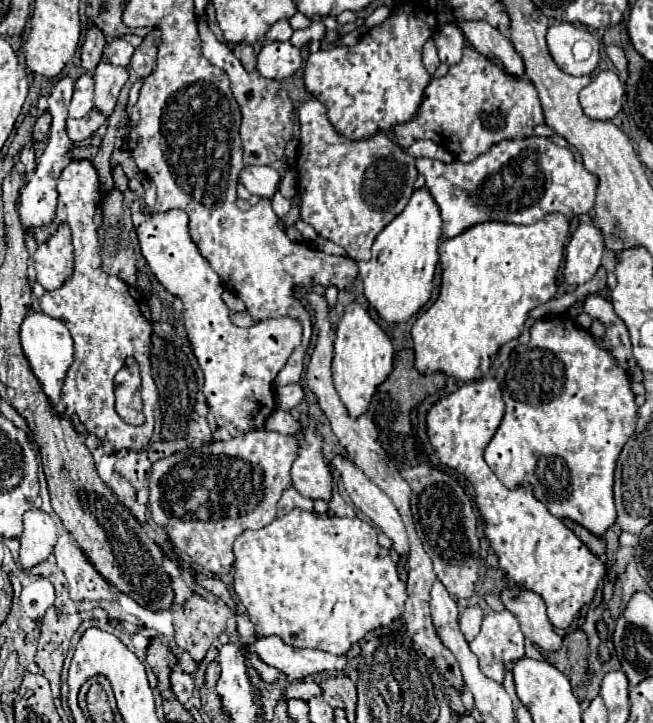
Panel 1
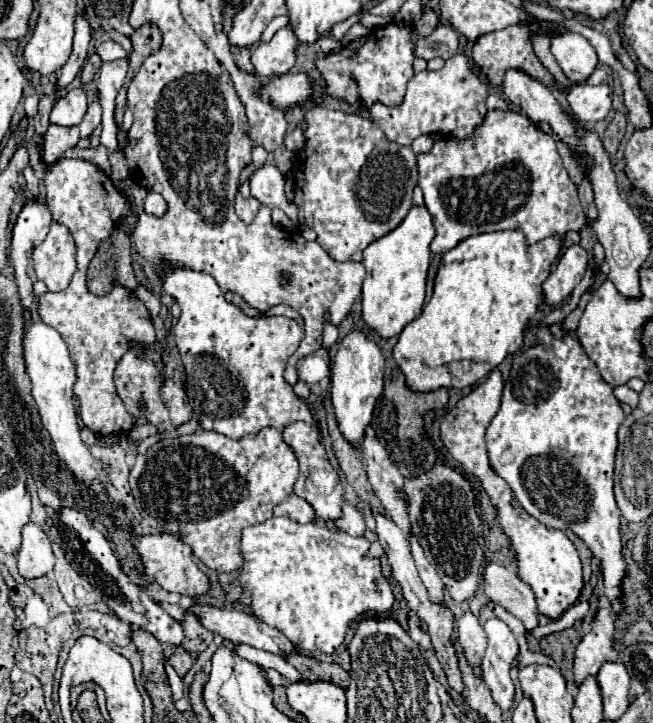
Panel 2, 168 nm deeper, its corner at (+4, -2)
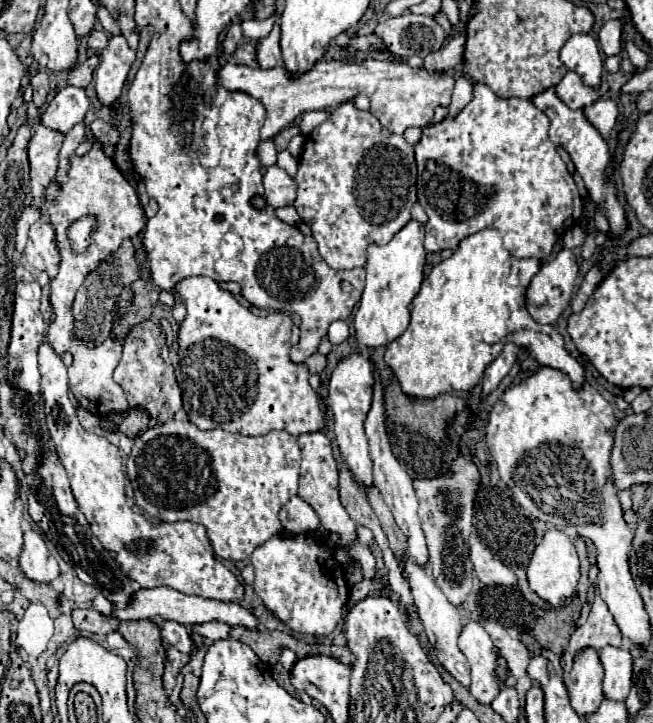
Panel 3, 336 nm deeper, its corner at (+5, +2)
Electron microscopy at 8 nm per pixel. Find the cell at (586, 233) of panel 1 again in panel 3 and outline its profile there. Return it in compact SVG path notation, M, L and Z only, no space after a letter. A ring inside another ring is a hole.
M568 248L560 250L552 262L542 264L526 292L526 308L530 316L540 324L554 324L570 304L576 278L578 264Z

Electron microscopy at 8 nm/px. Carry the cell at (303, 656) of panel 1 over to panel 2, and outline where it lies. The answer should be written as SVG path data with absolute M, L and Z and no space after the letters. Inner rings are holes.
M199 602L191 604L187 610L189 610L191 614L195 614L207 630L211 630L213 634L221 634L225 640L229 640L229 642L233 642L233 644L243 642L243 644L249 644L249 646L253 646L253 648L273 652L273 654L277 654L277 656L285 656L285 654L297 652L297 648L295 648L277 628L267 626L263 620L257 620L257 616L253 616L253 614L241 612L241 610L235 610L235 608L217 608L217 606L199 604Z

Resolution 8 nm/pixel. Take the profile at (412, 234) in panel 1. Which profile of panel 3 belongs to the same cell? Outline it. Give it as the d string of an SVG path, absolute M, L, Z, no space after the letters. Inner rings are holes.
M410 220L400 232L394 234L394 238L388 244L368 246L366 288L360 300L360 308L354 316L356 338L360 344L368 348L386 346L408 328L410 302L418 296L422 278L424 278L426 250L422 246L422 240L424 240L424 224Z

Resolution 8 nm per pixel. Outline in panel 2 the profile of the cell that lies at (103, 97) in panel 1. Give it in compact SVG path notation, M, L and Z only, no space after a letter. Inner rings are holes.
M95 98L95 102L89 106L85 118L81 120L79 124L79 130L81 130L81 138L87 138L97 126L101 124L101 106L99 106L99 100Z

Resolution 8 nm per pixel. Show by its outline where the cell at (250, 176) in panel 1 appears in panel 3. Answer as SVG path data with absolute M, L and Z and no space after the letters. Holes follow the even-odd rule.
M276 164L270 166L262 182L264 182L264 192L266 192L266 202L272 208L290 206L296 200L296 182L280 166Z

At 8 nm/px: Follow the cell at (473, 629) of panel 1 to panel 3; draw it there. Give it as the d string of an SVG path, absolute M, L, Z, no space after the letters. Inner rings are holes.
M470 620L462 632L460 632L460 640L458 640L460 652L466 656L468 664L470 664L470 694L480 702L480 704L490 704L496 694L500 692L500 688L504 686L514 686L516 680L512 678L512 674L506 676L504 682L500 682L494 674L494 642L488 636L488 632L482 628L480 622Z

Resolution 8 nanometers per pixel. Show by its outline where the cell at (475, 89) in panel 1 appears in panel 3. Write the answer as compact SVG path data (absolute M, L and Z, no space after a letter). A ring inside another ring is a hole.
M364 58L342 62L316 62L312 70L300 76L290 76L284 66L262 70L240 64L226 64L218 70L220 84L228 90L240 90L260 100L266 108L266 124L260 130L260 140L274 138L284 126L292 124L300 114L324 108L336 108L352 100L356 94L370 98L370 112L394 134L404 134L410 126L424 128L438 106L448 106L454 90L454 76L448 72L428 72L426 68L410 68L408 64L392 64L390 60Z

